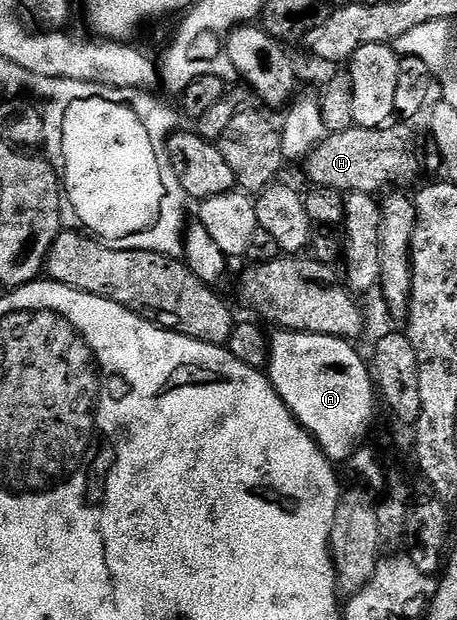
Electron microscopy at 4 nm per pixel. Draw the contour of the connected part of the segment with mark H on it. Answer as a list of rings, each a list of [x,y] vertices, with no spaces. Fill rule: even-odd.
[[[387,125],[376,131],[369,131],[363,127],[350,127],[346,131],[335,131],[327,134],[326,138],[310,152],[310,179],[314,187],[327,187],[333,191],[353,193],[359,191],[365,195],[378,193],[381,187],[389,183],[410,183],[418,175],[418,151],[414,148],[414,135],[409,126]]]

